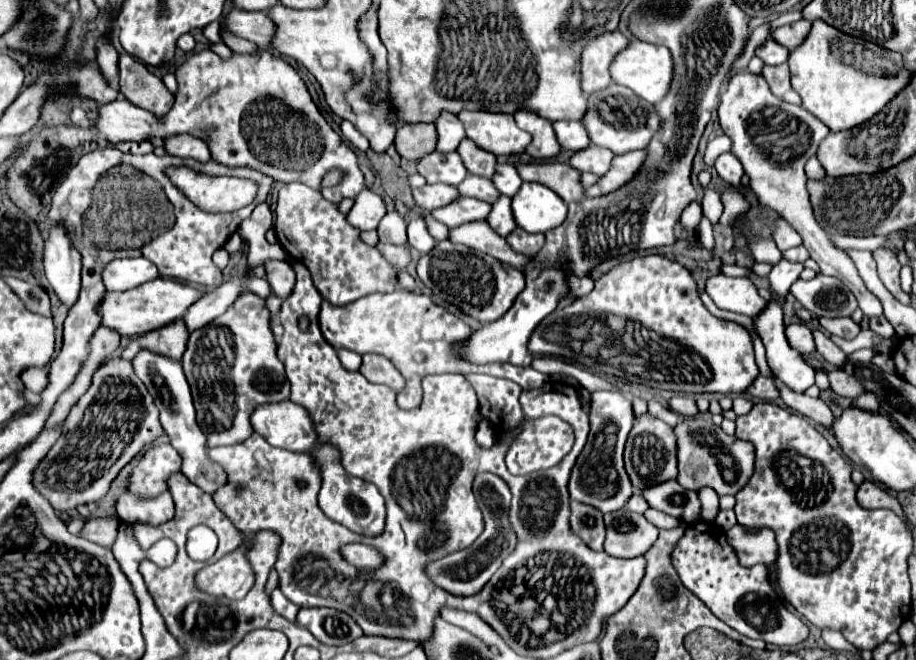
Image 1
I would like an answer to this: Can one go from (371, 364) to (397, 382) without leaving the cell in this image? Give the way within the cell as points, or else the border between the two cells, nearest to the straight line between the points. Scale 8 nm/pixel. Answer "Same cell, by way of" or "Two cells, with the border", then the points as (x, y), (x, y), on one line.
Same cell, by way of (386, 367)

